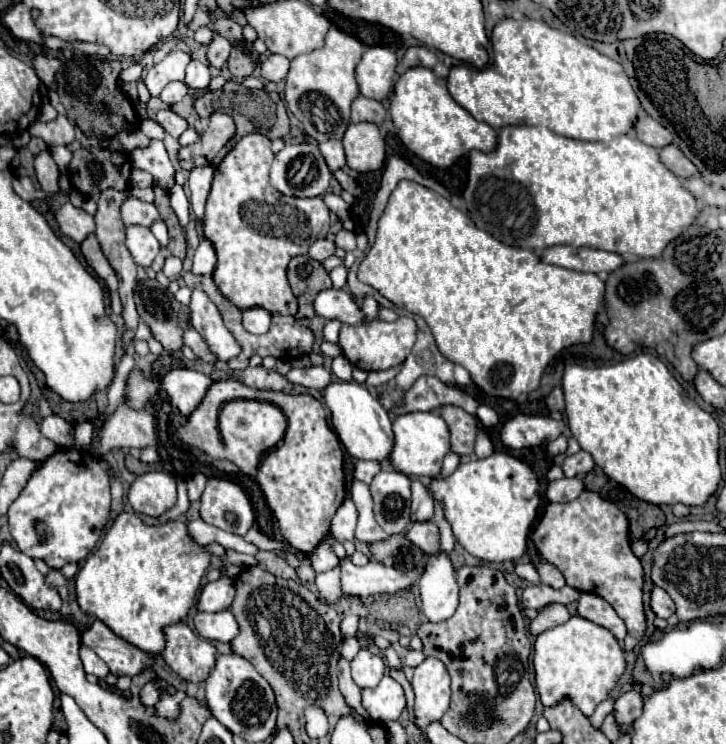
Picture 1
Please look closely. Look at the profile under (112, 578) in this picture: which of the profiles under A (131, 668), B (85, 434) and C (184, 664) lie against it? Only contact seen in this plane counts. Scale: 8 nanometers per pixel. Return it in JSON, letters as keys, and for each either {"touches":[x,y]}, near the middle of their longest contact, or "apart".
{"A":{"touches":[122,637]},"B":"apart","C":{"touches":[164,634]}}

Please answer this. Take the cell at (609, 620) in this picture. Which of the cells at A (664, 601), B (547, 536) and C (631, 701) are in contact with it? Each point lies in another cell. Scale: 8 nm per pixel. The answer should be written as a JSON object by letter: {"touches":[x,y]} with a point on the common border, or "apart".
{"A":"apart","B":{"touches":[613,608]},"C":"apart"}

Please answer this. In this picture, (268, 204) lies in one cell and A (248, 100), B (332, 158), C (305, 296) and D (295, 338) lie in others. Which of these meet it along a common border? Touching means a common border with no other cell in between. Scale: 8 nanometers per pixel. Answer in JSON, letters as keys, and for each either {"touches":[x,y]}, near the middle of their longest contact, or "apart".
{"A":{"touches":[240,139]},"B":"apart","C":{"touches":[289,281]},"D":{"touches":[224,295]}}

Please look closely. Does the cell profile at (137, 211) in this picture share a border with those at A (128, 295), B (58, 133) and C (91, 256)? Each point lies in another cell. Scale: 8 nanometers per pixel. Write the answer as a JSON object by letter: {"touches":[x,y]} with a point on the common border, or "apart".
{"A":{"touches":[127,199]},"B":"apart","C":"apart"}

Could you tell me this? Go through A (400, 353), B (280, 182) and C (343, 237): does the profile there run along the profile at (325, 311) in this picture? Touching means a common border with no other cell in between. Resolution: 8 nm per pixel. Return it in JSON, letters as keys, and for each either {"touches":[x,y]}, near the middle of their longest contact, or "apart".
{"A":{"touches":[364,315]},"B":"apart","C":"apart"}

